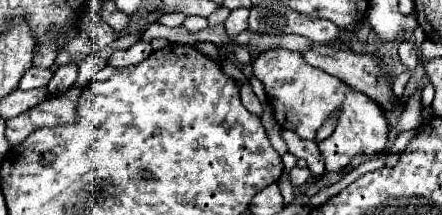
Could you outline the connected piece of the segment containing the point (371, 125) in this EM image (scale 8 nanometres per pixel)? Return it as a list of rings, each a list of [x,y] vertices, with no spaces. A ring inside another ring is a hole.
[[[281,47],[265,49],[251,61],[251,71],[265,85],[267,99],[275,113],[275,121],[283,129],[295,131],[301,139],[315,141],[327,171],[331,173],[343,171],[355,155],[379,155],[385,151],[389,139],[389,129],[387,129],[389,123],[385,111],[361,91],[355,91],[349,85],[345,85],[341,79],[317,67],[311,67],[303,59],[301,51],[289,51]],[[333,111],[341,111],[339,123],[327,139],[319,141],[317,131]]]

